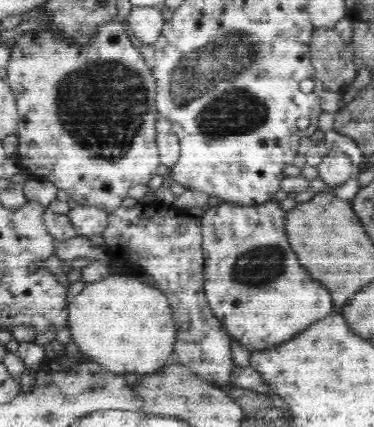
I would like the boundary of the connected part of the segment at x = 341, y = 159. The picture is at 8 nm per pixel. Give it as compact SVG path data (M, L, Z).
M330 149L318 166L318 178L329 185L329 188L336 188L354 176L354 167L356 166L347 154L337 149Z

